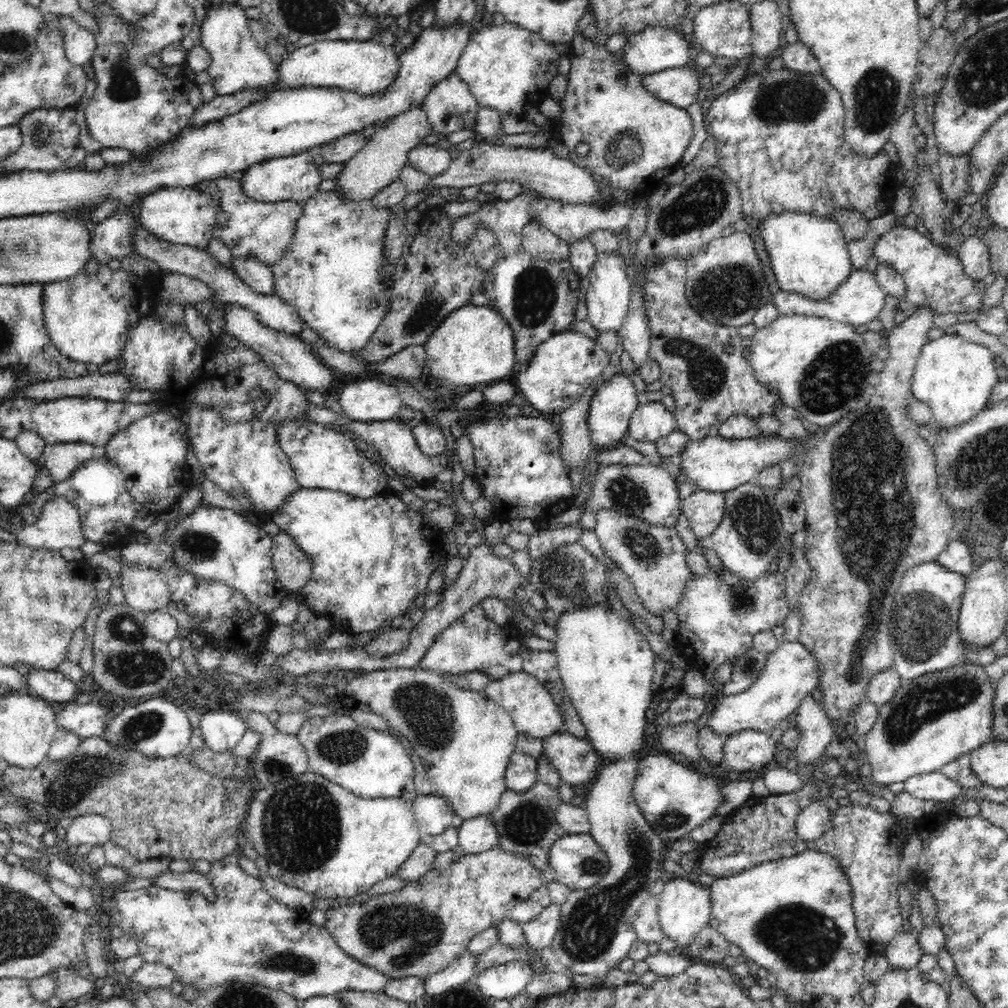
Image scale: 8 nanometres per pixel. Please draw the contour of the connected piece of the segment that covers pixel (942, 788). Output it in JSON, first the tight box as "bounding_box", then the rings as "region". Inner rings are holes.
{"bounding_box":[904,771,964,804],"region":[[[936,771],[909,778],[904,782],[904,792],[933,804],[944,804],[957,798],[964,792],[964,788],[944,776],[940,771]]]}

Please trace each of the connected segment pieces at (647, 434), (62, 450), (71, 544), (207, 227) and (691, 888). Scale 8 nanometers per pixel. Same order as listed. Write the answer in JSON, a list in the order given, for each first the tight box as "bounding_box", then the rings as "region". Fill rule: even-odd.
[{"bounding_box":[629,401,678,443],"region":[[[660,401],[638,405],[630,418],[629,436],[634,440],[655,443],[678,429],[674,413],[666,410]]]},{"bounding_box":[42,442,101,483],"region":[[[74,442],[66,444],[48,444],[42,456],[42,464],[49,470],[54,483],[66,480],[86,461],[99,455],[101,450],[94,444]]]},{"bounding_box":[11,497,86,550],"region":[[[64,497],[46,503],[42,514],[34,524],[15,522],[11,533],[20,544],[42,550],[81,550],[86,542],[82,535],[78,509]]]},{"bounding_box":[139,187,218,250],"region":[[[170,187],[155,191],[142,200],[139,222],[142,228],[160,240],[205,250],[213,238],[218,212],[218,202],[195,187]]]},{"bounding_box":[659,876,711,947],"region":[[[681,876],[666,880],[662,892],[659,893],[659,925],[662,933],[677,944],[687,947],[690,942],[709,924],[711,915],[710,889],[696,881]]]}]

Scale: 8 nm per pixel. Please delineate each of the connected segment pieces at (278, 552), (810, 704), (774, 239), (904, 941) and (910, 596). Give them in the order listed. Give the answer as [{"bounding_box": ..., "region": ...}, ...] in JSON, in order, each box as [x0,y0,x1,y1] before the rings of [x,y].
[{"bounding_box":[270,530,312,594],"region":[[[283,530],[272,540],[270,555],[278,582],[285,592],[297,594],[312,577],[312,561]]]},{"bounding_box":[796,694,833,764],"region":[[[808,694],[796,712],[796,729],[800,732],[796,748],[796,760],[811,764],[823,758],[826,746],[832,742],[833,726],[826,717],[823,706]]]},{"bounding_box":[761,212,853,302],"region":[[[782,212],[761,220],[762,242],[770,257],[770,264],[780,288],[808,297],[812,302],[828,300],[853,266],[838,223],[830,217],[818,217],[802,212]]]},{"bounding_box":[885,929,923,968],"region":[[[911,929],[900,932],[885,948],[885,955],[891,968],[914,968],[923,956],[918,938]]]},{"bounding_box":[891,561,997,681],"region":[[[936,561],[917,564],[901,578],[893,602],[891,622],[895,655],[893,669],[899,673],[902,681],[967,663],[987,666],[997,660],[992,646],[970,649],[961,642],[958,617],[966,579],[966,575],[950,572]]]}]

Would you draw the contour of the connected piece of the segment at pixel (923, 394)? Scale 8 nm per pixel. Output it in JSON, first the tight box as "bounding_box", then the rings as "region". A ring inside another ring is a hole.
{"bounding_box":[911,333,999,429],"region":[[[946,333],[939,338],[929,340],[922,347],[911,378],[911,392],[913,398],[917,398],[931,408],[932,419],[936,422],[934,428],[945,429],[964,424],[989,405],[990,393],[999,381],[996,366],[993,363],[994,357],[995,355],[989,348]]]}

